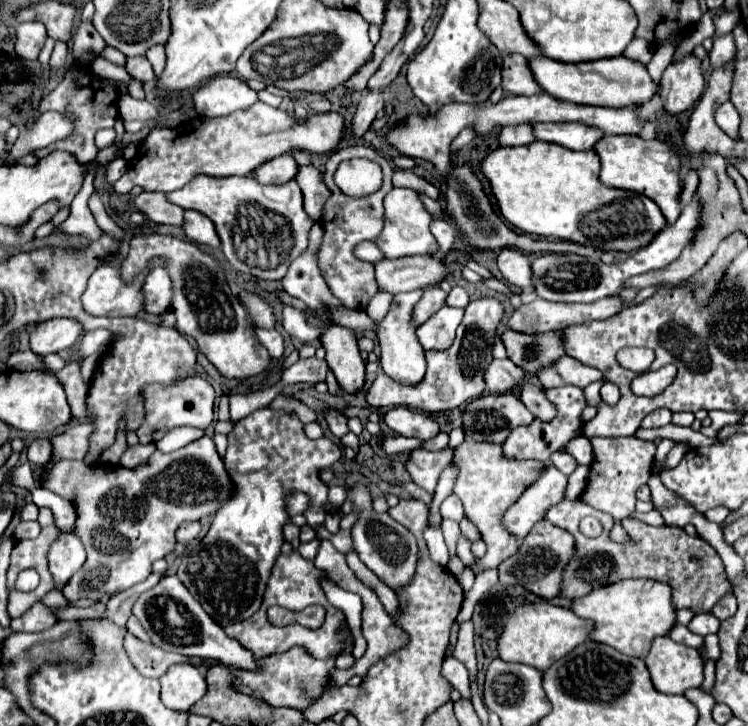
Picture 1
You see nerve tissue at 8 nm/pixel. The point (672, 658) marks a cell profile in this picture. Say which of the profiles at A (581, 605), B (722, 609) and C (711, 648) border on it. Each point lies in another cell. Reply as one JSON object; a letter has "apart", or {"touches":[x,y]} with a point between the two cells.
{"A":{"touches":[651,642]},"B":"apart","C":{"touches":[701,657]}}

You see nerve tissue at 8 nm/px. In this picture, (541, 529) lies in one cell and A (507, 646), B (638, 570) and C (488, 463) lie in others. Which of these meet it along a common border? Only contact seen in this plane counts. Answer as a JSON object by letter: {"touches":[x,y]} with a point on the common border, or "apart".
{"A":{"touches":[542,599]},"B":{"touches":[575,549]},"C":{"touches":[509,556]}}

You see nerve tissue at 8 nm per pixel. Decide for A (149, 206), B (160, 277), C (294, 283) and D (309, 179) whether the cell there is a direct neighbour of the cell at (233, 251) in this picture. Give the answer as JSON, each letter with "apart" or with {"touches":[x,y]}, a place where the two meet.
{"A":{"touches":[173,203]},"B":"apart","C":{"touches":[301,254]},"D":{"touches":[302,201]}}

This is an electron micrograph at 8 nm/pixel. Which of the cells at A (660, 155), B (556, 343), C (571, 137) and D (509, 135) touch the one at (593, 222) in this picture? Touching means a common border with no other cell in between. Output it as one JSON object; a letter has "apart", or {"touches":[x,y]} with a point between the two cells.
{"A":{"touches":[626,189]},"B":"apart","C":{"touches":[563,145]},"D":{"touches":[517,145]}}

